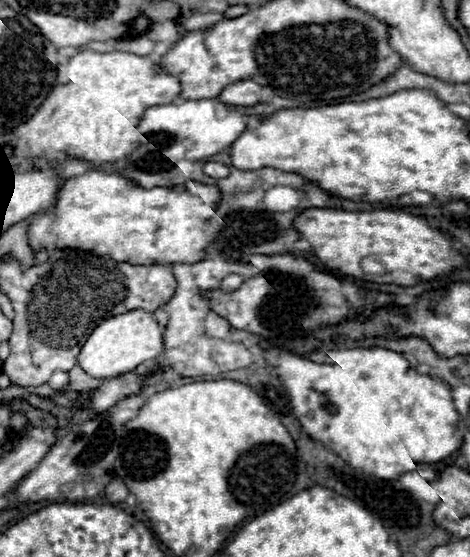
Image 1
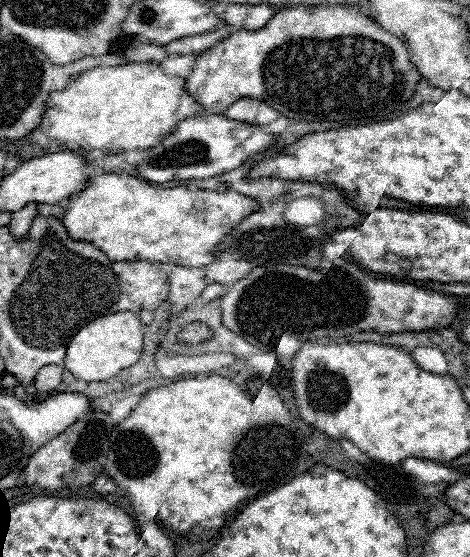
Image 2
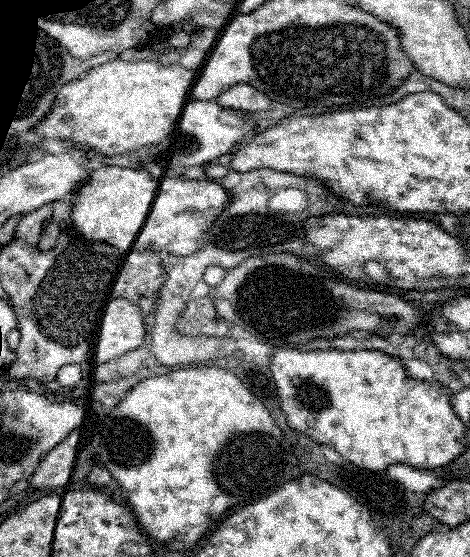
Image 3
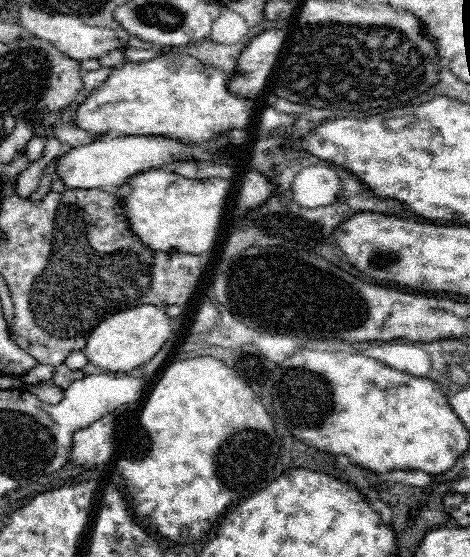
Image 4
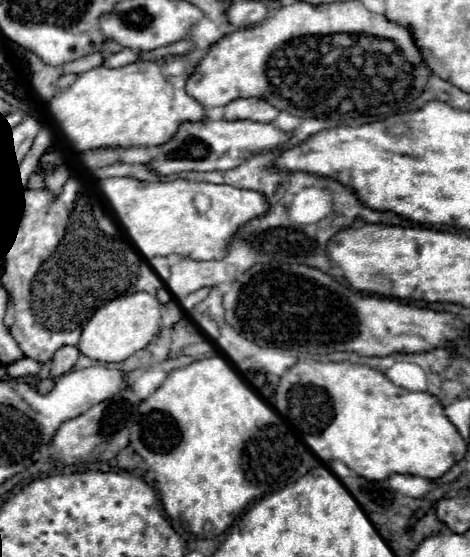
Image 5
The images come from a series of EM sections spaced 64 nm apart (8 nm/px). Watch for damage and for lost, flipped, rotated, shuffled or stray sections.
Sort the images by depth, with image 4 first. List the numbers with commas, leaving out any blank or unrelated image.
4, 5, 2, 3, 1

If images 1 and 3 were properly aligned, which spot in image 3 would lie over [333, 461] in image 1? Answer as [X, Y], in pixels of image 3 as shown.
[320, 451]

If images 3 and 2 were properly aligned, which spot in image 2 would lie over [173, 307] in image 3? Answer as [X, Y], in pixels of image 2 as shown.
[173, 319]

